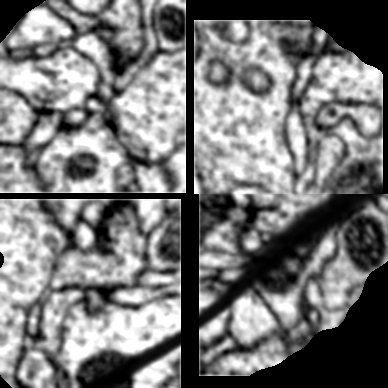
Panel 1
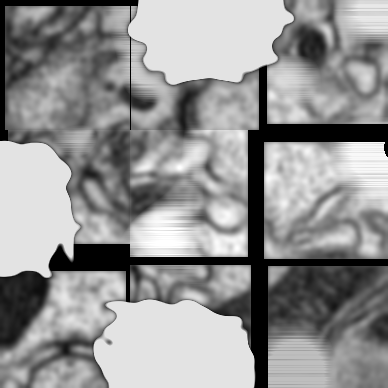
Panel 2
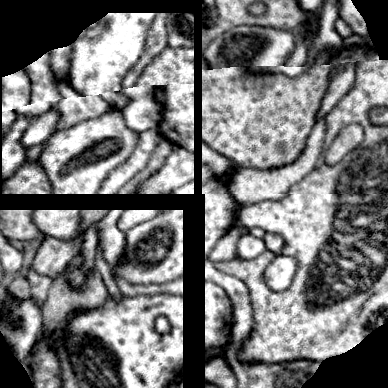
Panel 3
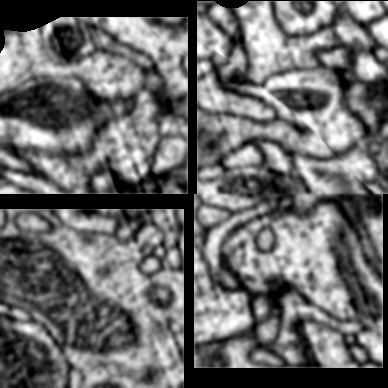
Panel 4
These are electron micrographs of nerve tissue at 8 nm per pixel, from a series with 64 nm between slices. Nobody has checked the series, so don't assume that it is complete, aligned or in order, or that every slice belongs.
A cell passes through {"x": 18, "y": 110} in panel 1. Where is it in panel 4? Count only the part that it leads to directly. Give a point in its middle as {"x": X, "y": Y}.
{"x": 300, "y": 10}

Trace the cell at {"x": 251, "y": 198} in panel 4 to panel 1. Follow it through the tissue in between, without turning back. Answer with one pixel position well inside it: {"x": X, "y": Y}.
{"x": 172, "y": 247}

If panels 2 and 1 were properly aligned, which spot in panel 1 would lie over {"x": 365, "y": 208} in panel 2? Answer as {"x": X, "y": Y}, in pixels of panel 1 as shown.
{"x": 318, "y": 109}

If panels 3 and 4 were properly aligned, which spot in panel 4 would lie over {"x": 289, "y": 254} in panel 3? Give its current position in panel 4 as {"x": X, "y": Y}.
{"x": 142, "y": 286}

